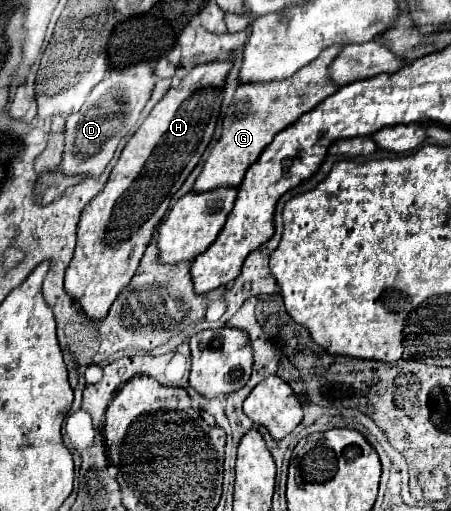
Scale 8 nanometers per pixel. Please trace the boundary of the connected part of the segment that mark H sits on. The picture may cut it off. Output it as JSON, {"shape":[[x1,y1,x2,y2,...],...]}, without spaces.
{"shape":[[231,60,199,64,177,86,171,86,125,144,103,192,83,208,75,256,65,272,65,290,79,300,89,318,103,320,107,316,113,300,131,282,173,194,199,164,219,120,223,86,231,66]]}

